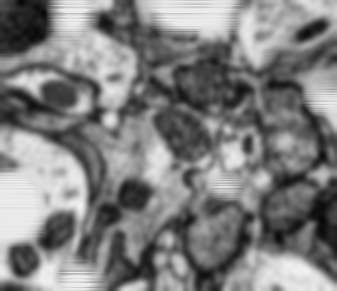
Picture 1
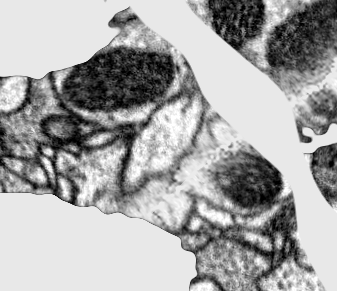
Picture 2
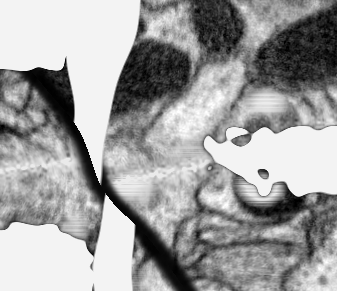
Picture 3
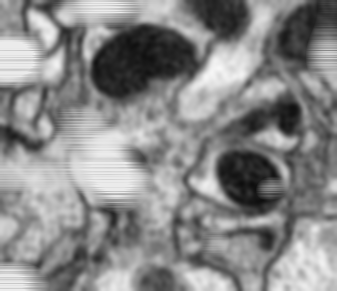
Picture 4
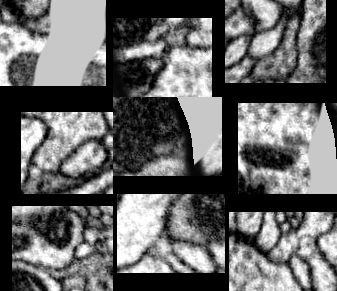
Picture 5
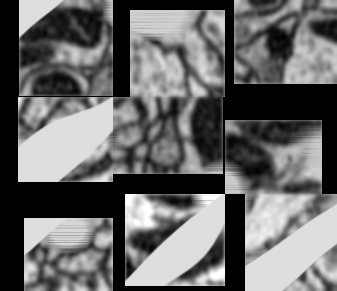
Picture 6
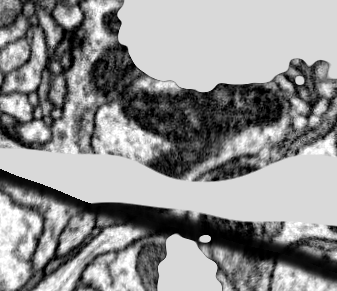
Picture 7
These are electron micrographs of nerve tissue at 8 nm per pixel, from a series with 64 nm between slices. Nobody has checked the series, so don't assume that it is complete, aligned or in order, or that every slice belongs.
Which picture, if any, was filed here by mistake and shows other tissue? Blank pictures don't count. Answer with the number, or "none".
1

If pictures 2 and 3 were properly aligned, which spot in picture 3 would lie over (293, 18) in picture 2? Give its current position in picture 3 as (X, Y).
(278, 37)

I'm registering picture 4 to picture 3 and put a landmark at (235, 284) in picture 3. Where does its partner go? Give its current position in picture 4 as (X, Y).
(235, 274)

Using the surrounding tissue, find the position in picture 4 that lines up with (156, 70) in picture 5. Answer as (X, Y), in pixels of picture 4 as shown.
(282, 236)

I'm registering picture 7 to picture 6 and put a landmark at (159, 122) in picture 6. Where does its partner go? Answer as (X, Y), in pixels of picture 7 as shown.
(50, 65)

